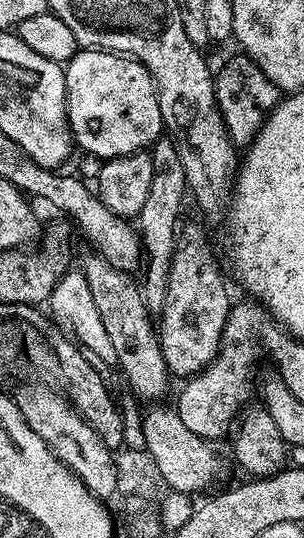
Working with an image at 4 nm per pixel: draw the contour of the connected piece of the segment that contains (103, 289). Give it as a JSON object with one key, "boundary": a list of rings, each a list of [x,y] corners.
{"boundary":[[[92,253],[83,264],[81,270],[87,277],[93,300],[101,315],[101,320],[110,336],[117,354],[118,368],[122,369],[130,387],[147,403],[155,403],[169,387],[171,374],[165,365],[164,354],[161,353],[157,331],[150,311],[143,304],[142,292],[137,288],[130,272],[117,269],[107,258]]]}

